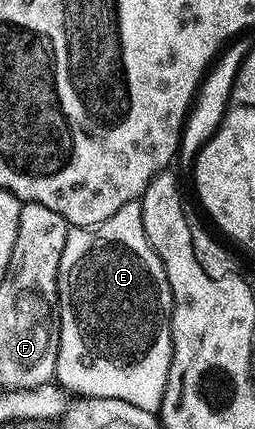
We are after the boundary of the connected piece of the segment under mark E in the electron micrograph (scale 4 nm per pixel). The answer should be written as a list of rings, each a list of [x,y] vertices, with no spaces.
[[[138,201],[124,203],[124,207],[120,207],[120,211],[116,211],[116,215],[112,215],[104,223],[95,225],[92,229],[71,228],[68,239],[64,243],[64,255],[60,255],[60,267],[58,268],[58,304],[56,306],[58,319],[58,372],[56,381],[62,389],[69,391],[71,394],[73,394],[72,392],[80,393],[76,395],[81,395],[86,399],[95,397],[120,399],[124,403],[132,403],[149,413],[161,410],[164,391],[168,383],[168,371],[174,358],[174,344],[172,343],[172,335],[168,335],[168,337],[146,337],[146,333],[142,333],[142,331],[146,331],[146,327],[142,325],[142,321],[146,319],[144,317],[144,313],[146,313],[144,311],[144,301],[146,301],[146,291],[144,289],[156,289],[156,291],[164,289],[164,291],[168,291],[170,284],[168,283],[165,265],[156,255],[156,251],[151,248],[150,240],[146,238],[144,223],[142,222],[142,207]]]

